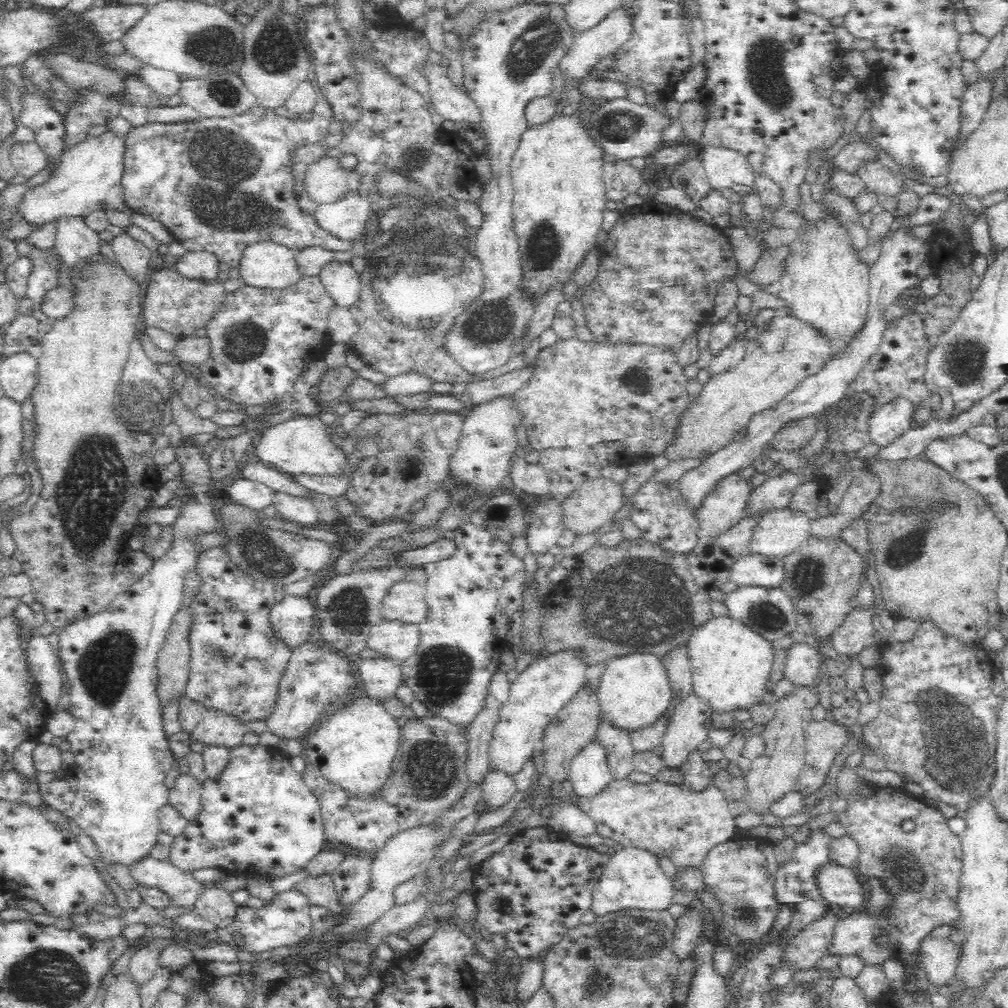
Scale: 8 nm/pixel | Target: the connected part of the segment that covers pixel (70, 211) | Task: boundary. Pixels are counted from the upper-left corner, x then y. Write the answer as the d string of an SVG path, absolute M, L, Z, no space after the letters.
M108 128L107 132L99 136L89 135L83 142L71 146L64 156L64 164L60 166L60 174L56 174L53 182L46 182L44 186L27 192L22 206L24 217L32 222L34 227L51 222L60 215L86 216L103 209L123 212L134 218L136 210L128 206L122 178L126 172L124 154L127 153L127 137L118 135Z

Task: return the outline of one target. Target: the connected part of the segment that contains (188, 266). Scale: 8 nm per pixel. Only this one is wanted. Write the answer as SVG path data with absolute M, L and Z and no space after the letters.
M186 251L183 256L178 257L174 268L183 278L206 282L217 279L219 263L210 253Z

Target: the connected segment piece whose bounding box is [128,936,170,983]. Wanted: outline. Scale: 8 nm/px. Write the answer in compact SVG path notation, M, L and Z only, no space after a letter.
M158 936L146 946L137 948L129 958L129 970L139 979L139 982L145 983L150 980L156 970L161 966L160 957L163 957L164 949L167 949L170 943L166 939Z

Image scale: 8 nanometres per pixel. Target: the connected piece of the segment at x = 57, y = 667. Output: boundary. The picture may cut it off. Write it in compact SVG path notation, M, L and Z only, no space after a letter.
M35 636L28 643L28 664L42 699L56 708L62 696L62 665L46 637Z

